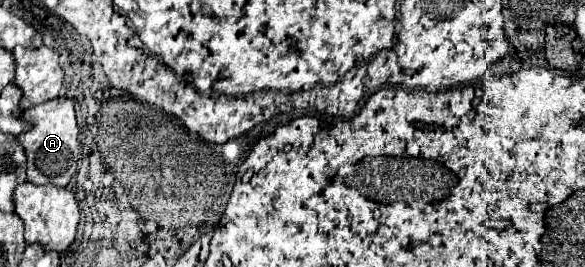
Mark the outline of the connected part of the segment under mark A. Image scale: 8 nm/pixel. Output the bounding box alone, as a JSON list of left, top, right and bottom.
[17,98,79,186]

